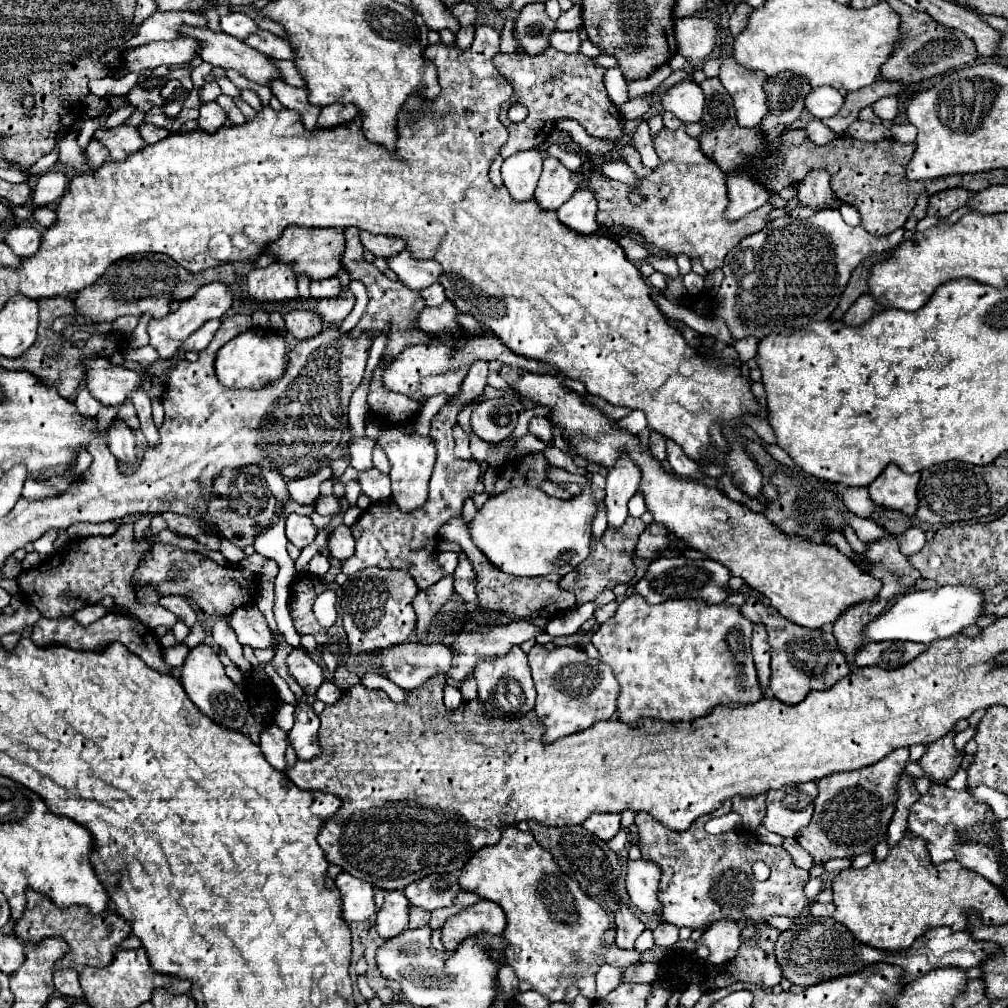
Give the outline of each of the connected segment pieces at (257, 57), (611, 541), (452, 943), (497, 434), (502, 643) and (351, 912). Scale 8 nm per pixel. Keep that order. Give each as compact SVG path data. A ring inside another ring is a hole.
M182 27L180 35L190 35L202 41L204 47L198 53L204 61L212 63L214 67L234 69L258 85L268 85L270 81L282 79L278 67L272 63L270 57L254 51L244 41L228 33L222 33L222 31L216 33L210 29L196 29L196 27Z
M636 517L626 519L626 523L618 531L608 531L600 541L592 541L590 555L576 567L576 571L568 573L560 579L560 587L572 591L576 595L578 605L594 601L594 597L606 589L614 589L618 583L630 583L636 577L636 565L632 561L632 553L636 549L638 535L644 531L644 523ZM586 589L586 593L584 593Z
M480 899L458 915L450 917L442 927L442 941L446 951L454 951L466 937L478 933L502 935L506 927L506 915L498 903Z
M488 399L472 411L472 429L482 441L500 443L512 435L516 419L518 411L504 399Z
M518 619L518 621L512 621L508 625L500 625L500 627L470 627L470 623L466 625L466 631L462 631L454 643L454 647L458 647L458 659L454 659L454 671L450 671L450 677L454 681L462 681L466 679L476 663L480 659L500 659L504 657L514 645L522 645L524 641L530 641L530 639L536 639L540 635L544 635L546 631L534 623L528 623L524 619Z
M344 871L336 877L336 887L342 895L342 917L348 923L366 921L376 913L374 887L370 883L356 879Z

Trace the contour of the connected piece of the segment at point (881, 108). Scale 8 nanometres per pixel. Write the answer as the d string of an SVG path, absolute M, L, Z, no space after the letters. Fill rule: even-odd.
M882 97L872 105L872 109L880 119L892 121L898 115L898 97Z

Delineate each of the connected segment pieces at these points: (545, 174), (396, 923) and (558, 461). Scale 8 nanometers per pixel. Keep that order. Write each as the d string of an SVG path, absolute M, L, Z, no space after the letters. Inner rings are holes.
M548 153L544 155L544 169L536 187L536 203L544 211L554 211L562 203L566 203L572 193L578 189L578 183L582 179L582 173L572 173L568 171L556 157L550 157Z
M390 891L384 897L384 905L376 915L376 931L382 939L392 939L408 929L410 903L404 891Z
M546 447L542 453L544 453L544 457L548 459L548 463L552 463L552 465L556 465L556 467L562 467L562 469L566 469L566 471L570 471L570 473L576 473L576 475L586 475L586 473L588 473L586 467L578 467L578 465L574 463L574 459L572 459L570 453L560 451L558 447Z

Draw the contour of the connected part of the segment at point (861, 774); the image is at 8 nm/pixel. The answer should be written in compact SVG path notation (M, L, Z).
M894 749L882 761L846 773L832 773L816 781L818 797L814 801L814 815L796 839L814 857L814 863L824 863L836 857L856 857L872 853L874 847L886 837L890 819L896 809L898 781L904 765L910 759L910 749Z

